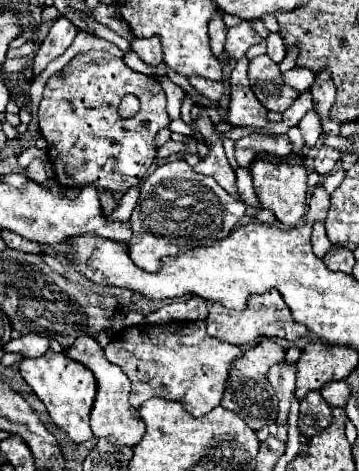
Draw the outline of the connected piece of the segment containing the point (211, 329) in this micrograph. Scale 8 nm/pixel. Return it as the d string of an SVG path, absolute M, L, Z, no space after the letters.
M267 290L263 294L253 294L249 298L247 310L243 310L243 312L229 310L221 304L211 304L209 316L207 316L207 334L221 340L221 342L229 342L229 344L235 344L235 346L251 344L259 336L297 340L297 338L305 336L305 332L307 332L307 328L293 320L287 304L283 302L283 298L277 290Z

